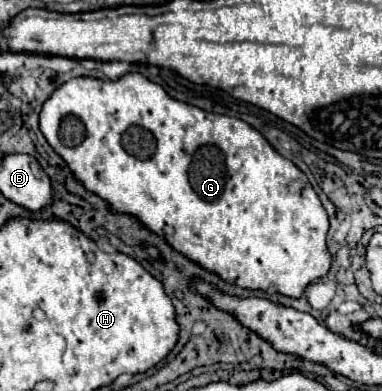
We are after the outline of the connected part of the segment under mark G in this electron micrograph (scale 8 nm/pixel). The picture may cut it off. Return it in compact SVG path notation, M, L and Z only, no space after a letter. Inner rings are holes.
M127 73L117 81L101 81L101 79L89 79L89 77L75 77L63 83L43 105L39 115L39 127L45 135L47 143L67 161L67 167L71 169L73 177L83 183L83 187L95 195L99 195L113 213L129 213L141 221L141 225L157 235L161 235L177 253L185 255L193 263L201 265L203 269L217 273L225 283L233 283L241 289L249 291L267 291L273 289L287 297L301 297L305 287L321 277L325 277L331 269L331 253L327 249L327 231L329 231L329 219L327 211L321 205L317 193L313 191L309 179L303 171L299 171L289 159L281 157L267 141L265 137L255 131L251 125L247 125L241 119L207 113L199 107L181 103L177 99L171 99L165 89L157 83L151 83L141 73Z

